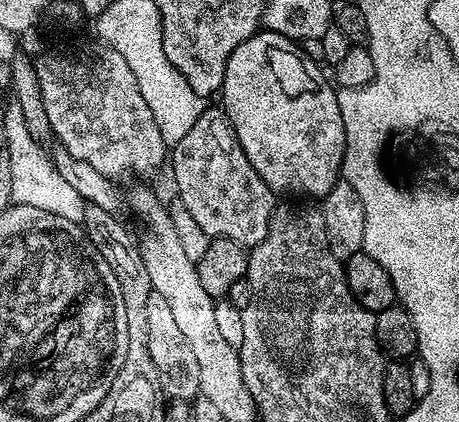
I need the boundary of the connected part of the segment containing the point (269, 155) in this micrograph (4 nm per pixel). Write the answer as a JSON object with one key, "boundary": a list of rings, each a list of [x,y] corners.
{"boundary":[[[258,30],[246,38],[226,62],[222,111],[232,123],[246,158],[250,158],[250,166],[258,170],[262,182],[266,182],[273,193],[289,192],[292,198],[322,198],[342,176],[344,127],[333,81],[329,77],[328,81],[324,77],[325,69],[319,63],[316,65],[300,48],[303,47],[297,41],[267,30]]]}

